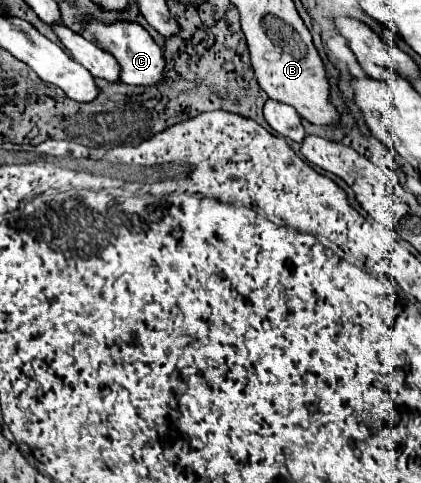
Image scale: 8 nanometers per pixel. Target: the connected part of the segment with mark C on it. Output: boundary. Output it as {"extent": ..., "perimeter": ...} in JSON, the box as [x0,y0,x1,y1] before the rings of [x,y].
{"extent":[82,17,164,85],"perimeter":[[[86,17],[82,21],[82,35],[92,37],[100,49],[104,49],[106,53],[112,53],[112,57],[116,57],[116,63],[120,65],[120,79],[124,83],[156,85],[162,81],[162,69],[164,69],[162,49],[154,43],[150,33],[136,21],[104,23],[96,17]]]}

